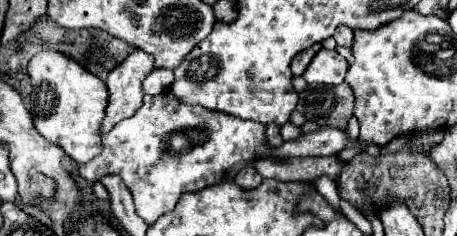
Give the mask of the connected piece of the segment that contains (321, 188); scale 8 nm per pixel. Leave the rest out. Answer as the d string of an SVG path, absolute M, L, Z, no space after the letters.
M322 176L322 178L314 180L314 184L316 184L318 192L330 202L330 206L332 206L334 210L342 212L342 210L340 210L340 196L338 196L338 190L336 190L336 182L334 182L332 178L328 178L328 176Z

